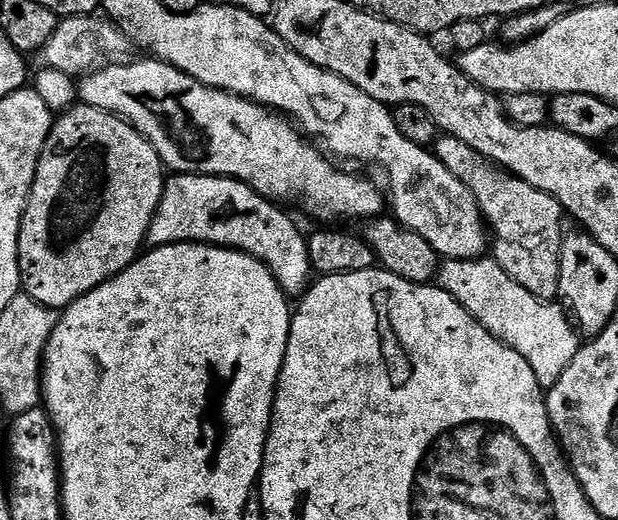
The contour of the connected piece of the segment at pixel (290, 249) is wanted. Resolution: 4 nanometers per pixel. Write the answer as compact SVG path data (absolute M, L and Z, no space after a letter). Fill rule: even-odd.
M173 173L166 180L163 199L153 216L147 238L150 246L192 241L237 249L265 264L275 275L285 296L297 299L311 284L313 265L309 261L306 234L284 213L280 204L256 193L234 177L207 177L199 173Z

